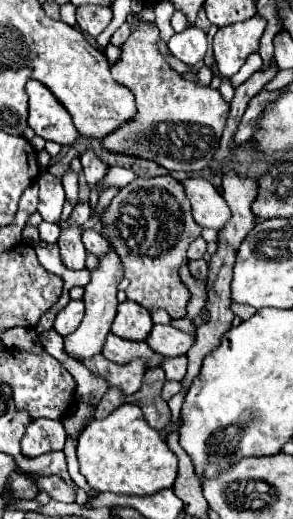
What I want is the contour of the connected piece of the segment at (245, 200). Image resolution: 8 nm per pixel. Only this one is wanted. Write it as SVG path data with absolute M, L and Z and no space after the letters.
M233 169L223 175L223 199L231 209L231 219L219 233L221 241L239 249L239 243L255 227L255 215L251 213L251 203L257 197L257 181L251 177L241 177Z

